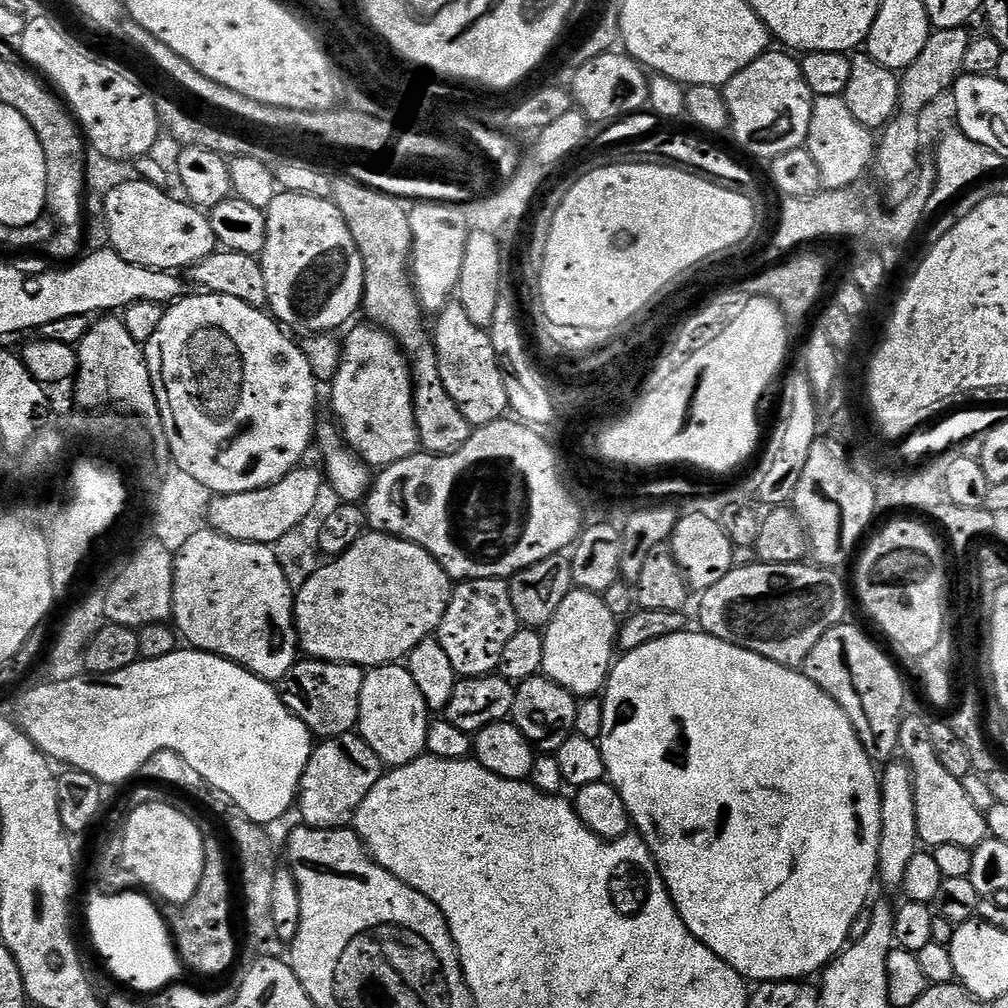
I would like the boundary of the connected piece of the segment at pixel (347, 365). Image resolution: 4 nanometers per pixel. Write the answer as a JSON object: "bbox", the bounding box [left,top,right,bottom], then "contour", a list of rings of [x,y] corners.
{"bbox":[330,326,420,470],"contour":[[[367,326],[356,328],[342,344],[340,369],[330,382],[332,388],[332,412],[345,444],[360,455],[365,464],[383,470],[389,464],[407,456],[416,455],[420,448],[420,435],[412,401],[412,370],[396,339],[382,328]]]}

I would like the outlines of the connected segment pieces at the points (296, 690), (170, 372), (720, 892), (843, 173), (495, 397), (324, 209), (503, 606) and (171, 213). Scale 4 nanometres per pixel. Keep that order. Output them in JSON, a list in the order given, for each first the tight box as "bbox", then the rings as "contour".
[{"bbox":[278,658,365,737],"contour":[[[300,658],[278,681],[278,691],[284,705],[303,722],[313,737],[347,736],[360,723],[364,674],[365,669],[353,664]]]},{"bbox":[144,292,318,496],"contour":[[[217,292],[196,295],[200,296],[188,294],[175,301],[165,311],[158,330],[154,330],[154,334],[144,345],[144,357],[150,370],[154,394],[158,398],[160,420],[162,425],[164,424],[165,434],[168,435],[166,443],[170,449],[171,459],[216,496],[229,496],[259,488],[269,488],[271,484],[277,484],[289,472],[293,472],[303,461],[300,459],[307,454],[308,447],[311,444],[313,447],[318,423],[318,417],[316,417],[317,378],[312,372],[303,347],[299,343],[295,344],[291,340],[293,337],[264,308],[255,308],[238,298],[220,296]]]},{"bbox":[598,630,882,982],"contour":[[[685,630],[678,634],[670,634],[670,638],[658,638],[658,642],[646,642],[646,646],[638,646],[638,650],[623,653],[613,663],[612,671],[608,673],[608,682],[602,693],[604,713],[602,714],[602,734],[598,741],[602,750],[602,758],[606,762],[606,776],[617,788],[618,794],[625,800],[629,812],[632,814],[645,812],[652,819],[653,826],[660,831],[660,852],[658,848],[655,853],[656,862],[660,866],[660,873],[664,875],[664,883],[668,885],[668,893],[672,896],[674,906],[678,910],[682,922],[686,922],[686,930],[690,930],[690,934],[694,934],[694,938],[698,938],[698,942],[705,944],[711,952],[718,954],[718,958],[722,958],[722,962],[729,964],[738,975],[744,977],[745,981],[800,982],[805,978],[812,978],[808,976],[814,975],[816,971],[817,975],[821,970],[827,968],[844,951],[850,940],[850,926],[854,926],[854,918],[858,918],[858,914],[865,911],[866,905],[869,903],[868,895],[872,892],[872,883],[874,885],[877,883],[880,871],[880,839],[882,838],[882,806],[880,805],[878,768],[866,754],[847,714],[818,685],[810,682],[810,678],[804,675],[803,671],[787,668],[778,662],[770,662],[750,650],[739,648],[730,642],[722,642],[722,638],[714,638],[709,632],[692,631]]]},{"bbox":[806,96,874,188],"contour":[[[817,96],[812,101],[810,114],[810,134],[806,145],[808,153],[818,165],[818,174],[822,174],[822,185],[829,188],[851,188],[859,185],[860,175],[869,171],[874,160],[873,129],[863,128],[850,114],[843,96]]]},{"bbox":[435,298,509,426],"contour":[[[456,298],[449,300],[435,320],[436,357],[446,394],[454,398],[458,410],[462,410],[464,417],[474,426],[501,419],[509,411],[509,407],[504,376],[500,373],[500,360],[494,354],[491,335],[470,322],[466,310],[462,310],[460,301]]]},{"bbox":[258,191,364,336],"contour":[[[277,191],[274,202],[270,202],[266,209],[266,246],[258,259],[262,266],[262,278],[266,278],[267,307],[285,329],[293,333],[304,332],[308,336],[332,334],[355,312],[361,311],[364,303],[362,254],[358,254],[354,234],[350,234],[350,226],[346,226],[342,210],[338,210],[332,200],[314,198],[310,194]]]},{"bbox":[438,578,521,677],"contour":[[[478,578],[453,587],[446,614],[438,629],[438,639],[457,677],[490,676],[499,669],[505,646],[521,627],[520,619],[514,614],[514,602],[510,602],[508,580]]]},{"bbox":[102,178,217,272],"contour":[[[139,178],[116,184],[109,190],[102,209],[106,240],[112,251],[126,262],[158,268],[161,272],[176,272],[201,264],[217,251],[216,235],[207,215],[191,203],[167,194],[165,189]]]}]

